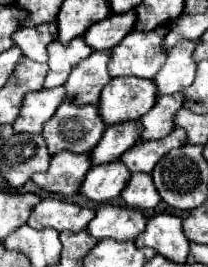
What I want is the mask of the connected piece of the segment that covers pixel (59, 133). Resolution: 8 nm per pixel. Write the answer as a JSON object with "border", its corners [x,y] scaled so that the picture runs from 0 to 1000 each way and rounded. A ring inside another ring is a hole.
{"border":[[[298,386],[240,461],[221,461],[202,506],[250,581],[308,558],[433,573],[490,521],[500,483],[510,461],[471,423],[471,393]]]}

